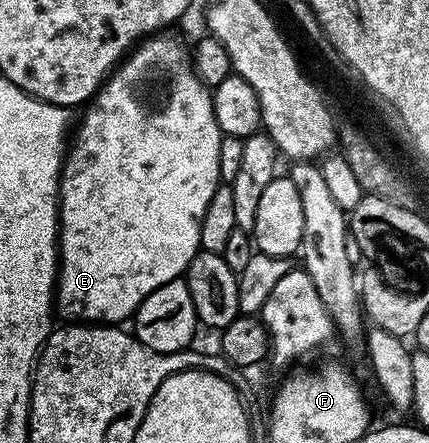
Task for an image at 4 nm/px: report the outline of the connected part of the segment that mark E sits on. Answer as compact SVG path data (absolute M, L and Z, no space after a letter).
M151 34L141 41L106 77L94 99L85 105L82 121L77 121L72 147L62 162L62 179L58 182L58 287L56 312L59 317L70 316L74 322L121 325L138 311L144 298L160 286L179 279L200 250L200 222L212 194L220 187L220 142L224 133L216 122L214 97L211 89L193 68L192 52L178 36Z

